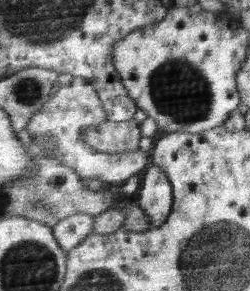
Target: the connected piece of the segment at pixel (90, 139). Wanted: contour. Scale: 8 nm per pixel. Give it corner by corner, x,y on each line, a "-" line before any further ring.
107,121
99,126
83,128
84,139
99,151
110,151
115,155
139,154
141,126
130,122

